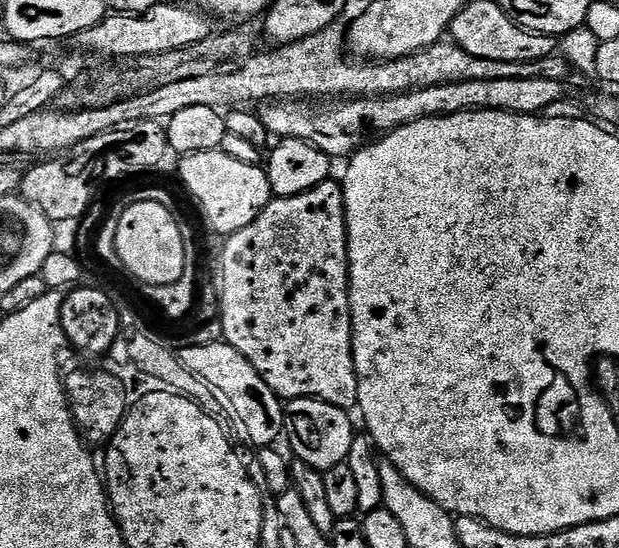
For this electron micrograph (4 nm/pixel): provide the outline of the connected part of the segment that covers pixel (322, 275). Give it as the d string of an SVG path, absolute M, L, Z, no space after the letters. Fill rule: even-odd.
M330 178L298 196L278 196L270 199L264 208L251 222L251 226L243 226L243 230L233 233L224 241L225 249L221 252L221 313L219 319L223 326L224 343L235 346L255 370L271 386L271 390L280 396L282 401L322 400L336 408L353 410L357 408L359 390L357 375L353 361L353 319L351 318L351 302L349 301L349 243L347 242L347 226L345 225L345 189L336 179Z

